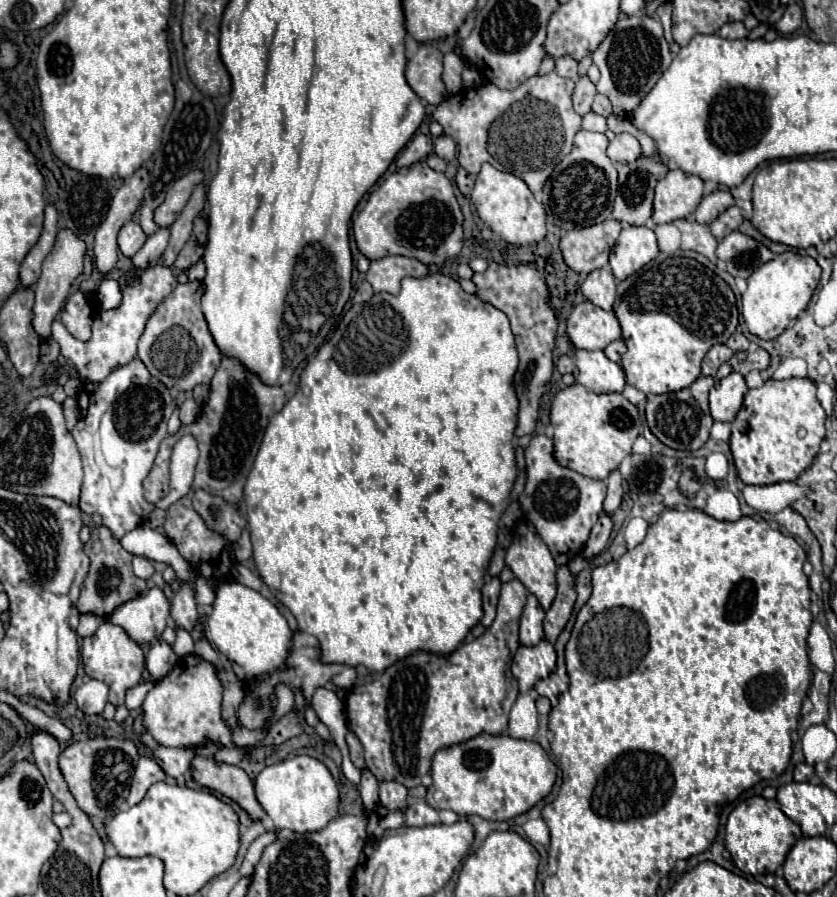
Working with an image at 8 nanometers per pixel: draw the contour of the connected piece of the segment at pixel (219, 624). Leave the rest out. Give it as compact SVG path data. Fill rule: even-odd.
M225 581L217 583L215 587L213 611L207 615L203 635L233 665L237 663L237 667L245 669L245 681L251 681L253 677L273 669L283 669L293 633L277 607L259 591L249 589L237 581Z

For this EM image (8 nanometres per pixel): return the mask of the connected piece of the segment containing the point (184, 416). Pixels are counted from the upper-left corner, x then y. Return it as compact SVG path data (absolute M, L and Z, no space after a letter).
M185 399L185 403L179 407L181 411L181 423L193 423L197 413L199 413L199 405L193 401L193 399Z

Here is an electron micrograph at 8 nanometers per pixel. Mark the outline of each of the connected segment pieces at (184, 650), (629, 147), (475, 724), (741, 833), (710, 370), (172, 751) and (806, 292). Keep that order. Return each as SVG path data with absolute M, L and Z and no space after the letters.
M177 627L175 631L177 631L177 639L175 639L175 643L173 643L175 653L177 653L179 657L191 655L191 653L193 653L193 639L191 639L191 635L189 635L183 627Z
M619 133L619 135L615 135L615 139L609 143L607 155L609 155L613 161L619 161L619 163L635 161L635 159L641 155L641 147L639 147L639 141L637 141L633 135L629 135L629 133Z
M517 581L503 583L497 617L487 627L487 631L471 643L465 643L463 649L455 649L449 657L437 657L431 653L413 653L403 661L397 661L389 669L383 671L373 683L357 685L347 695L347 723L359 737L365 755L367 767L371 773L383 781L393 779L401 781L405 787L421 785L421 777L431 769L431 757L437 749L467 741L477 733L493 733L501 735L507 731L509 711L513 703L505 703L509 683L507 683L507 663L513 655L513 649L519 647L519 617L523 613L527 589Z
M751 797L741 801L729 815L725 825L725 847L733 857L733 863L743 871L743 867L751 875L759 873L775 873L777 867L783 865L785 855L793 847L793 843L801 837L801 829L793 823L773 799Z
M713 345L713 349L709 349L709 353L703 359L703 375L715 377L717 369L731 357L733 357L733 351L727 345Z
M143 731L141 743L153 751L155 761L165 769L167 775L171 775L175 779L181 777L189 769L191 759L195 757L195 749L191 749L191 747L165 747L165 745L157 743L149 731Z
M787 251L775 255L775 259L763 263L753 275L747 279L747 291L743 293L743 319L747 329L759 339L775 339L779 337L789 321L793 321L805 307L809 305L813 291L819 283L821 267L809 255L801 255L795 251Z

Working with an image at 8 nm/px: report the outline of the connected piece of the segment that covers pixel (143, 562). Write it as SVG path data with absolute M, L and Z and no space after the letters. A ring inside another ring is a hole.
M135 557L135 559L133 559L133 573L135 573L137 577L141 577L141 579L149 579L149 577L155 573L155 569L153 569L153 563L151 563L149 559Z

